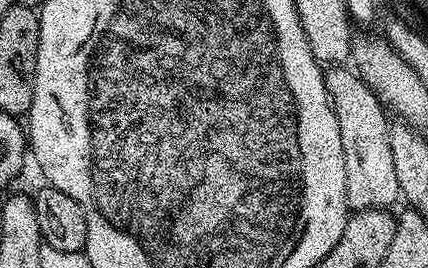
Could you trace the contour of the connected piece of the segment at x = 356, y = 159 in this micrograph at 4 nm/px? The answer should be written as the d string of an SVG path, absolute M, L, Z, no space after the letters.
M333 65L324 74L325 88L339 121L339 141L343 141L345 184L350 208L353 211L392 208L392 203L401 199L401 190L391 158L390 116L356 70L345 65Z

